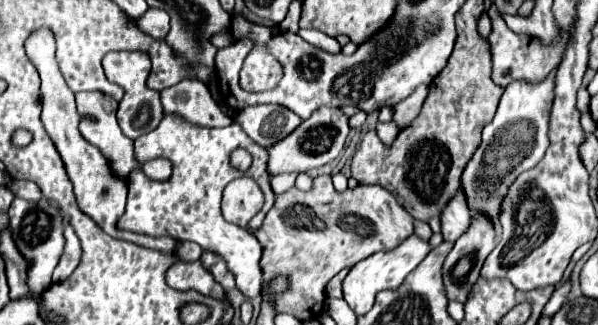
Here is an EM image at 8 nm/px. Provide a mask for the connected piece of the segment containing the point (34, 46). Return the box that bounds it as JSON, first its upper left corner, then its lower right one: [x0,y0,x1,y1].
[24,29,176,255]

